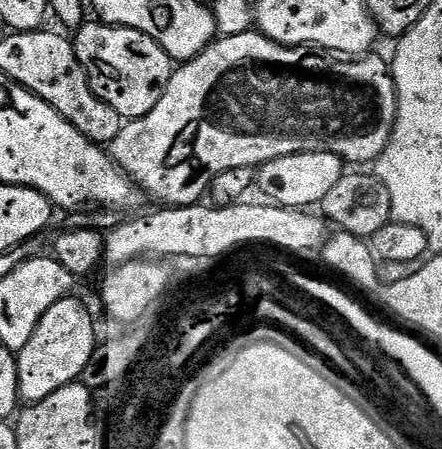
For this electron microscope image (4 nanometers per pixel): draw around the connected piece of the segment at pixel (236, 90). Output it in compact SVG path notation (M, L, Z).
M258 31L219 37L207 48L202 49L194 59L182 62L172 72L161 99L157 99L157 107L153 107L149 115L128 120L124 124L117 139L111 141L109 156L142 192L144 189L153 200L159 201L155 203L163 207L194 205L204 196L210 186L210 181L222 172L231 171L233 168L258 167L273 159L281 159L285 155L294 153L332 153L343 158L344 162L356 161L359 164L356 166L366 166L363 165L366 161L367 164L373 163L381 155L381 151L385 151L391 133L395 129L395 112L397 111L395 80L391 77L391 66L386 60L382 61L381 58L375 56L364 55L354 59L344 59L342 56L332 55L327 51L316 51L305 45L282 45Z

